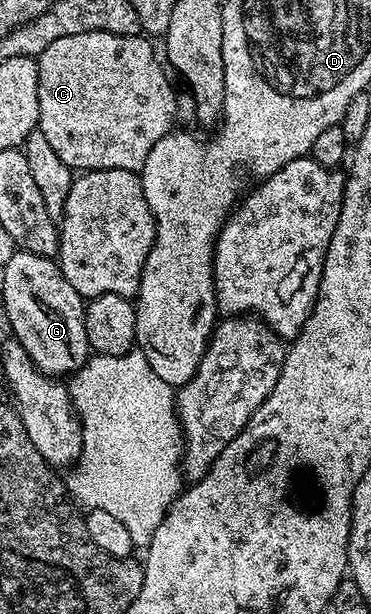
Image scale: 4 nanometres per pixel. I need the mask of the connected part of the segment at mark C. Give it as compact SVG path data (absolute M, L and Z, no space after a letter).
M104 31L73 33L69 37L57 37L57 41L53 41L53 45L49 45L49 49L45 49L37 57L39 65L39 125L37 130L45 133L45 138L49 140L49 146L57 152L57 157L61 157L61 161L65 161L65 165L69 165L76 172L104 171L105 169L142 172L145 157L149 157L149 149L153 149L153 145L157 145L157 141L161 141L161 137L170 135L176 126L177 91L171 88L172 76L170 74L167 76L163 72L164 64L161 59L161 64L159 64L159 59L155 56L155 47L150 42L154 43L142 34L118 35L117 33L105 33Z

